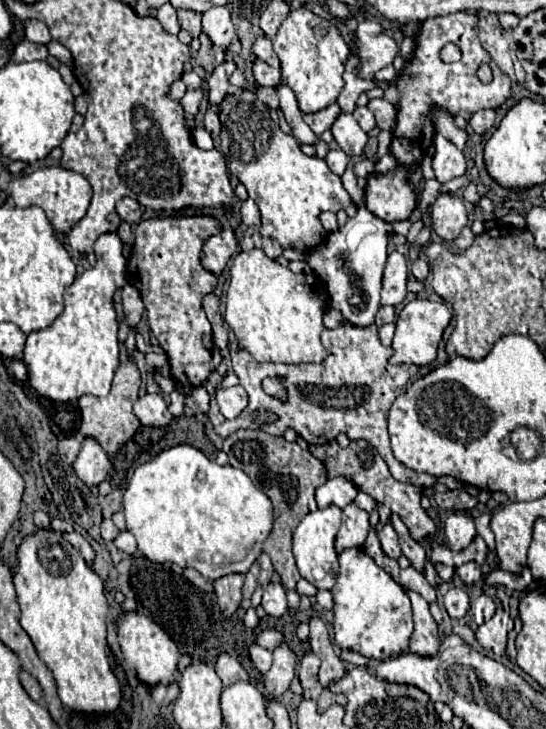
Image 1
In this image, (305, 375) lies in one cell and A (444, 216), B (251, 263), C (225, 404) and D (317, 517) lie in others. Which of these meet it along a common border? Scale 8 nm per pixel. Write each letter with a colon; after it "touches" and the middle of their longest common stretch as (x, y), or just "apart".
A: apart
B: touches (290, 363)
C: touches (245, 406)
D: apart

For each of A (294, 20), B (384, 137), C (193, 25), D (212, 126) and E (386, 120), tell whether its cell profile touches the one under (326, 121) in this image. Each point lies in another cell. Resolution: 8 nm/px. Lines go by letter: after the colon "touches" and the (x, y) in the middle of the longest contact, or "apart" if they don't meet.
A: touches (320, 110)
B: apart
C: apart
D: apart
E: apart

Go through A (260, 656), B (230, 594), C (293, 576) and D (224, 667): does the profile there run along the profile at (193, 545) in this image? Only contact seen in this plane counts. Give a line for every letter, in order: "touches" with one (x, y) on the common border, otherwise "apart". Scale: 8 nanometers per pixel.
A: apart
B: touches (229, 574)
C: touches (262, 492)
D: apart

